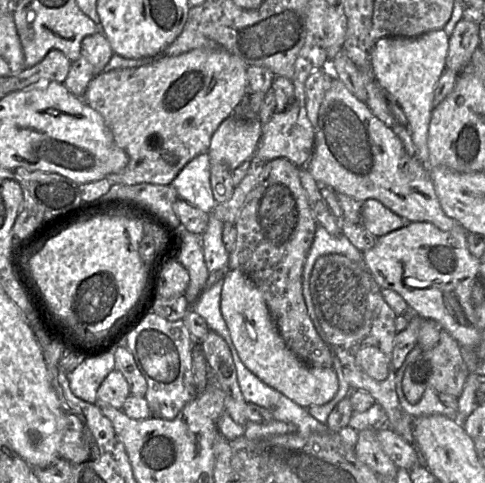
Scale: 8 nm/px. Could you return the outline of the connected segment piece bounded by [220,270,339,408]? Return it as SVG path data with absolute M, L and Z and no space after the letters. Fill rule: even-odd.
M229 270L223 279L221 314L242 363L260 380L303 408L331 401L339 388L333 368L320 368L299 359L281 337L261 291L240 270Z

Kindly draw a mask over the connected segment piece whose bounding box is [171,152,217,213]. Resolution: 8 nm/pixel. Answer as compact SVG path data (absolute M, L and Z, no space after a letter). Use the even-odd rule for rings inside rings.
M208 152L196 156L179 172L171 184L179 198L210 213L216 201L210 183L210 156Z

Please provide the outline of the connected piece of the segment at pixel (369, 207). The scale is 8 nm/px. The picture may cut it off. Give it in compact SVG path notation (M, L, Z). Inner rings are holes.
M367 199L361 205L361 225L379 238L405 226L409 221L401 218L375 199Z

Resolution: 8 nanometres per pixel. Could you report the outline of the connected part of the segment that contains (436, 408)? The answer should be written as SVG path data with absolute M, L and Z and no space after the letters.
M405 368L396 370L396 392L402 408L414 418L434 414L444 415L452 420L463 424L465 418L461 418L458 412L445 407L439 400L438 393L432 387L427 387L421 399L416 404L411 404L404 395L402 380Z

